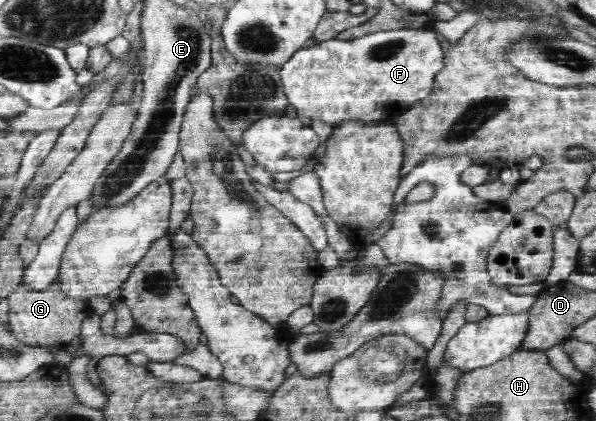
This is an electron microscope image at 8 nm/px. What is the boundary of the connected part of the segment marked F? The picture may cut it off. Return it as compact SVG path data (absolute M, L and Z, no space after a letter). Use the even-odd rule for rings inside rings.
M430 25L420 29L403 26L370 32L350 40L333 37L318 41L314 46L298 48L280 70L287 100L294 105L299 116L312 124L327 127L341 119L355 117L363 117L367 121L383 117L396 118L412 102L421 100L429 94L437 74L445 68L445 51L437 34L438 32Z

